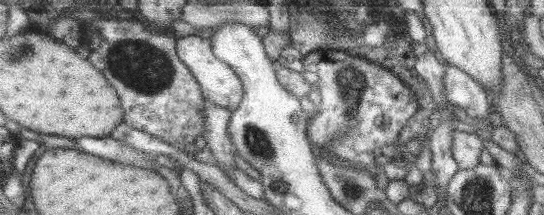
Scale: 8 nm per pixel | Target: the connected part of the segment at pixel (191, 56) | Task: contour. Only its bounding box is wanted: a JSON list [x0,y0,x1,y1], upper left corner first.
[178,34,246,112]

